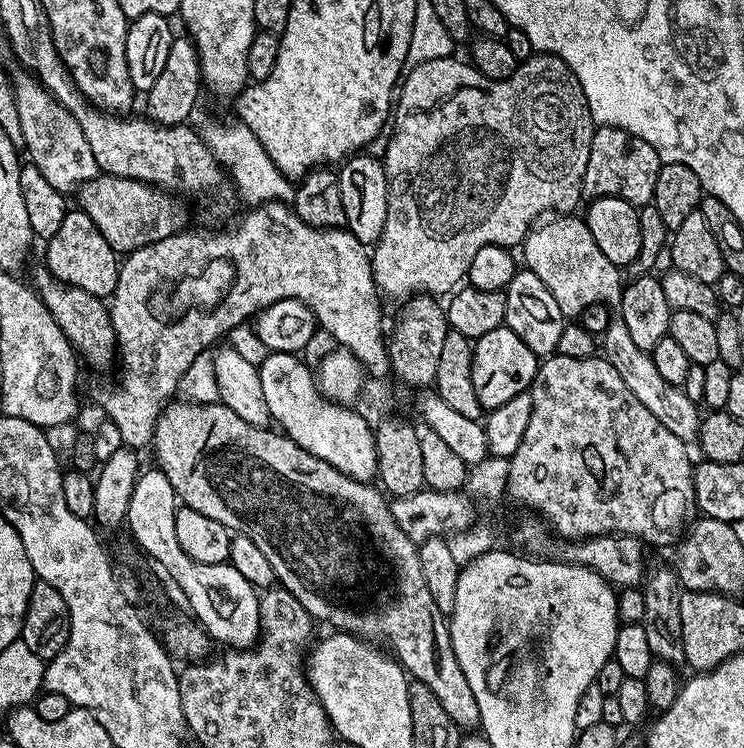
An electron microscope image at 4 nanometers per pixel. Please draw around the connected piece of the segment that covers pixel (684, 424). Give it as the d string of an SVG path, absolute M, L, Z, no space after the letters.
M619 318L609 319L608 328L602 334L602 356L612 363L618 374L622 374L622 382L626 382L630 394L634 394L634 398L638 398L638 402L642 402L642 406L646 406L646 410L650 410L650 414L654 414L654 418L658 418L658 422L662 422L662 426L666 426L666 430L674 434L674 438L692 442L699 437L701 417L696 416L695 410L692 409L695 408L694 401L686 398L683 387L666 382L658 375L651 355L634 346L626 326Z

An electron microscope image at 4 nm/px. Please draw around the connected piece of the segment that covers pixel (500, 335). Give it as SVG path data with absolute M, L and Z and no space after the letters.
M506 326L490 330L490 334L482 334L472 345L472 381L474 382L474 394L478 394L478 402L481 409L491 410L502 406L502 402L510 402L514 394L522 394L529 391L532 379L536 376L538 358Z

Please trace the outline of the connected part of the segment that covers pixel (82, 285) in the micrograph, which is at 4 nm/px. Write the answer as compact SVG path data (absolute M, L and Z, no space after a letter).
M70 210L66 218L62 218L62 226L58 226L58 234L49 238L45 248L48 249L44 252L43 263L56 280L101 298L111 297L112 291L118 286L121 265L118 254L110 242L102 238L98 226L90 222L85 212Z

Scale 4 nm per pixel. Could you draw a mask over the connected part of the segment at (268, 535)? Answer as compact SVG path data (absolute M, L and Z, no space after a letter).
M169 402L162 410L162 414L156 423L151 447L156 448L157 462L155 463L166 474L166 478L170 480L170 485L176 491L179 503L185 508L198 510L198 514L206 514L206 518L214 518L214 522L222 522L222 526L226 526L228 531L233 534L250 538L250 542L254 542L254 546L258 546L258 550L262 550L262 554L266 554L270 566L274 566L274 574L279 587L285 588L290 594L294 594L294 598L298 598L298 602L302 602L302 606L307 610L313 621L320 623L321 620L322 623L329 624L329 629L347 632L363 641L388 640L389 646L392 647L391 655L399 661L401 667L412 680L430 686L432 693L438 694L438 702L442 702L446 714L450 714L450 718L456 724L456 727L461 730L472 727L472 729L475 729L480 722L478 706L474 702L474 690L470 690L470 682L466 682L466 674L462 674L462 666L458 666L458 658L454 654L454 646L448 633L448 620L445 613L438 610L438 605L435 604L433 596L430 595L430 590L426 590L426 578L422 578L422 564L418 562L420 549L413 540L406 538L406 534L402 534L402 530L394 522L385 493L371 483L356 481L354 478L340 473L329 462L324 462L322 458L308 453L285 434L276 430L271 432L271 427L259 428L250 422L242 422L242 418L238 418L238 414L234 414L234 410L230 410L225 404L219 402L215 404L176 403Z

